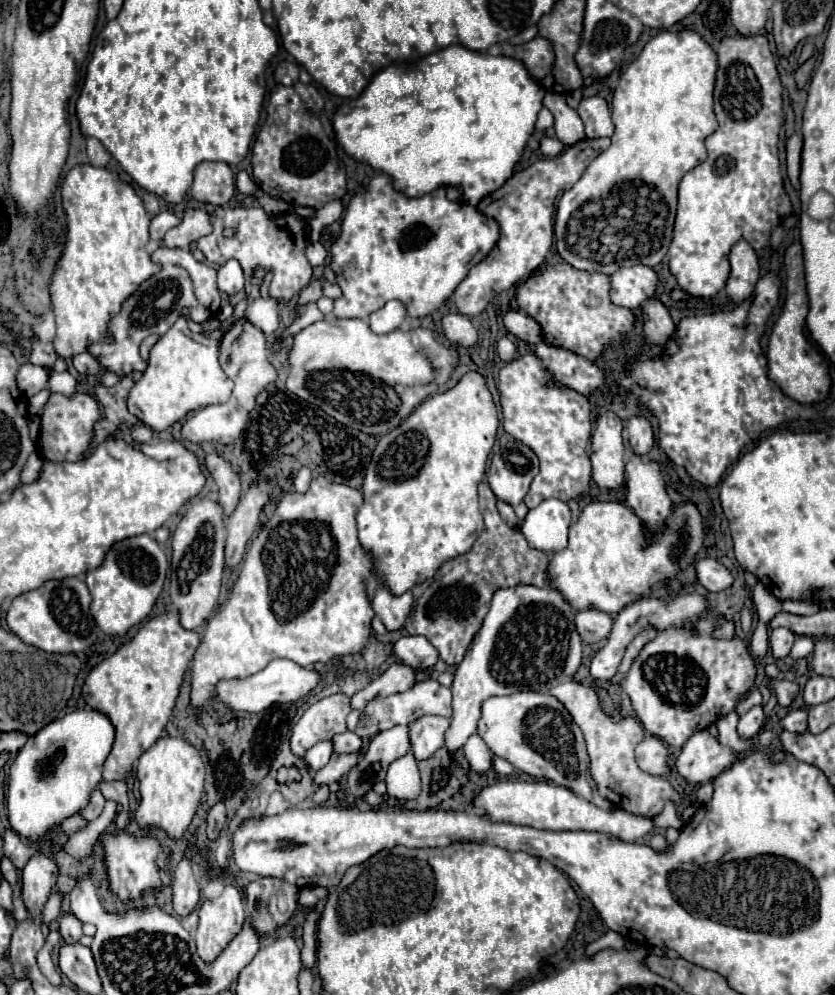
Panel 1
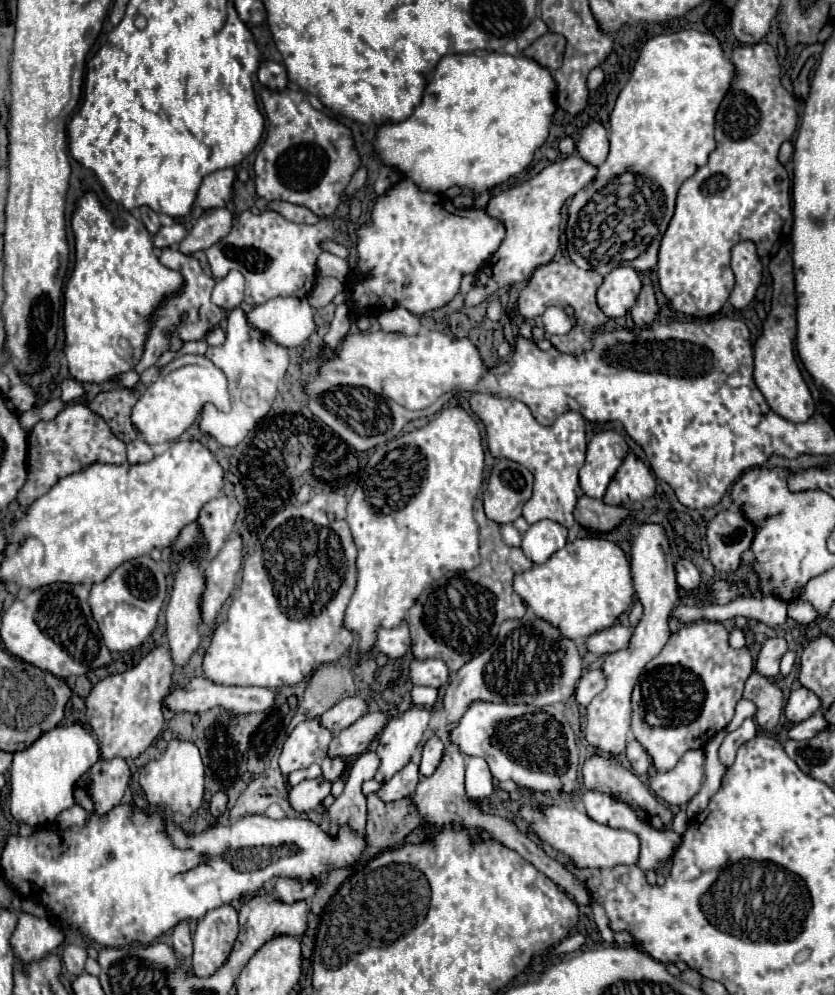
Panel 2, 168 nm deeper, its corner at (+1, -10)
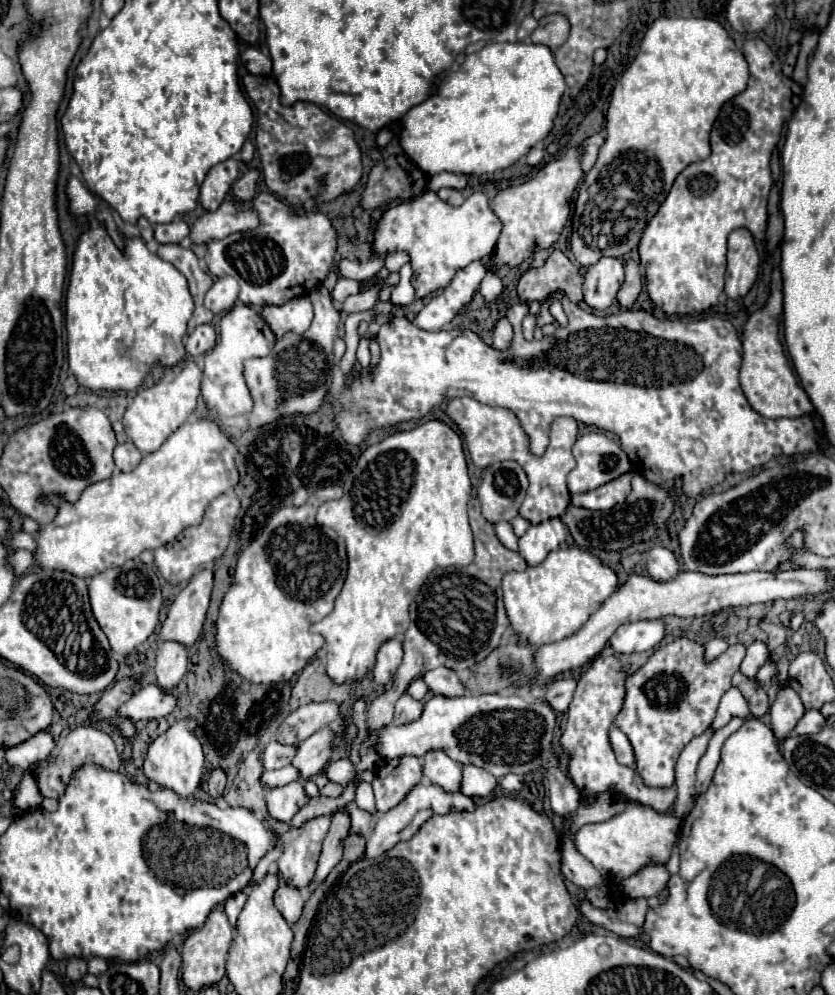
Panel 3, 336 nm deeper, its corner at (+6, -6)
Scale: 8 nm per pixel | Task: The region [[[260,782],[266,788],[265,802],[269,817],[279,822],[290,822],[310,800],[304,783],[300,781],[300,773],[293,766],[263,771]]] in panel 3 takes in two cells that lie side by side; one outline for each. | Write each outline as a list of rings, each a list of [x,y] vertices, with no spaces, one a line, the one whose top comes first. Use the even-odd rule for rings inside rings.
[[[290,765],[284,766],[280,770],[263,771],[260,778],[262,786],[268,789],[285,786],[296,780],[300,780],[300,773]]]
[[[300,780],[281,787],[266,788],[265,802],[269,817],[279,822],[290,822],[309,800]]]

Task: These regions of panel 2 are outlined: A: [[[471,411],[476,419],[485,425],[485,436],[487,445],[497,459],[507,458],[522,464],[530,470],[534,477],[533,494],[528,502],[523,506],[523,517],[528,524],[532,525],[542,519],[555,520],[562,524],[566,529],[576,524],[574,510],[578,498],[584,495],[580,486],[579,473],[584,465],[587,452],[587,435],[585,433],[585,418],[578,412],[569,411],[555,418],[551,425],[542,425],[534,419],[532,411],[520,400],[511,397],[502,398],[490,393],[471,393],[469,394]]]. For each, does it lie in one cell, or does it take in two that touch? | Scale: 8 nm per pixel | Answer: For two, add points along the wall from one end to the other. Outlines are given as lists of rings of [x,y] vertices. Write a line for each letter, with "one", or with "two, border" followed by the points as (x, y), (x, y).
A: one

